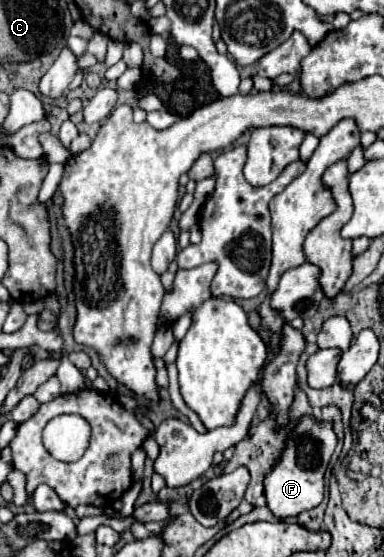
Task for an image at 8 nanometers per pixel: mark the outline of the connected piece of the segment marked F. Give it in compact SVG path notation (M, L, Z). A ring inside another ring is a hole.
M304 416L300 420L292 436L288 438L288 444L280 462L270 470L270 474L264 480L264 494L268 500L268 508L276 518L280 520L296 518L304 510L310 510L322 502L324 472L334 448L336 448L336 434L332 430L332 424L318 422L310 416Z

